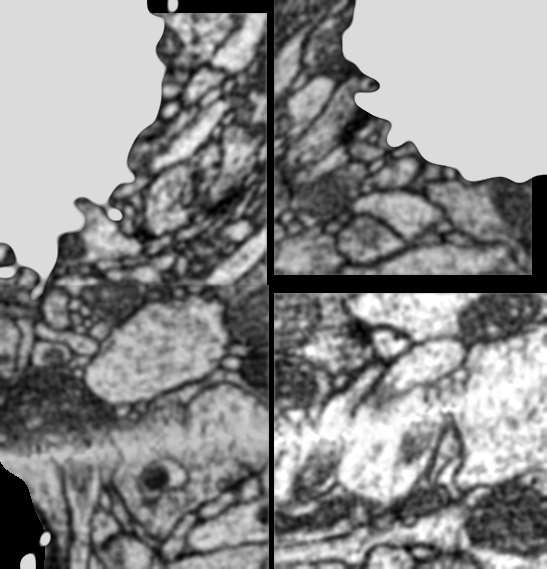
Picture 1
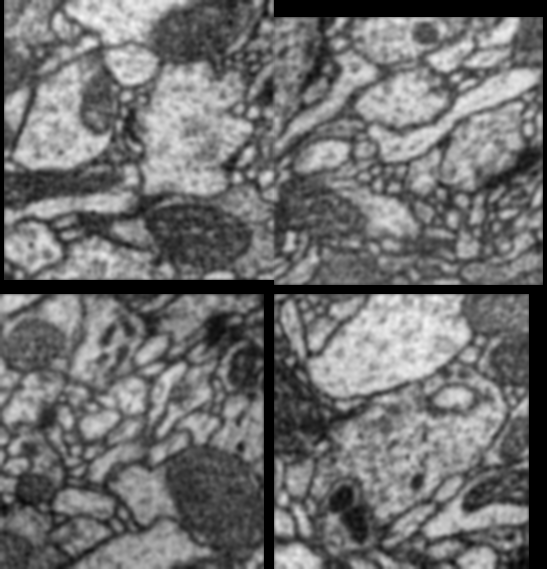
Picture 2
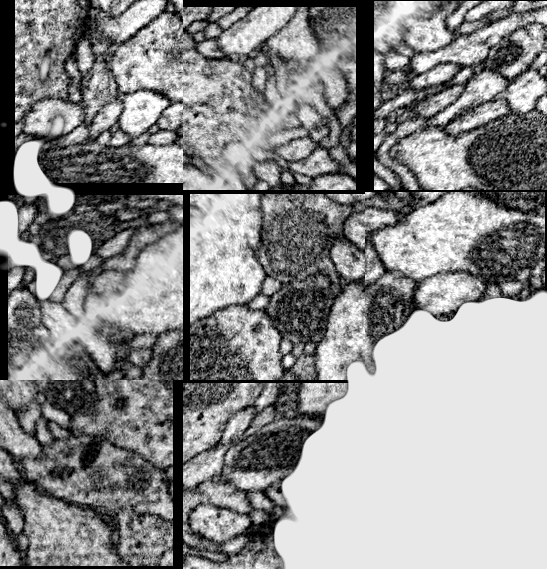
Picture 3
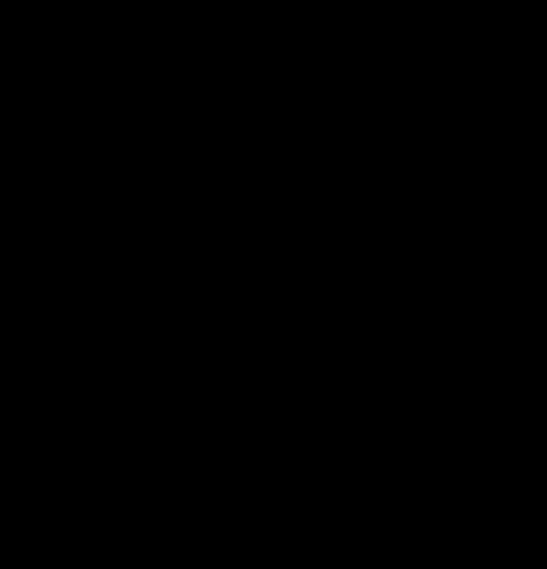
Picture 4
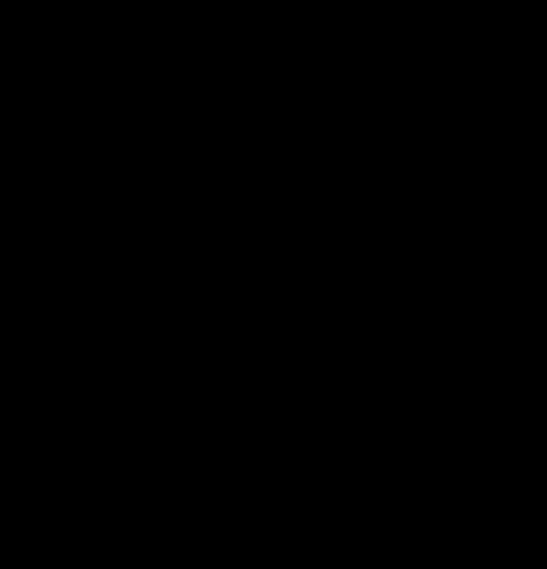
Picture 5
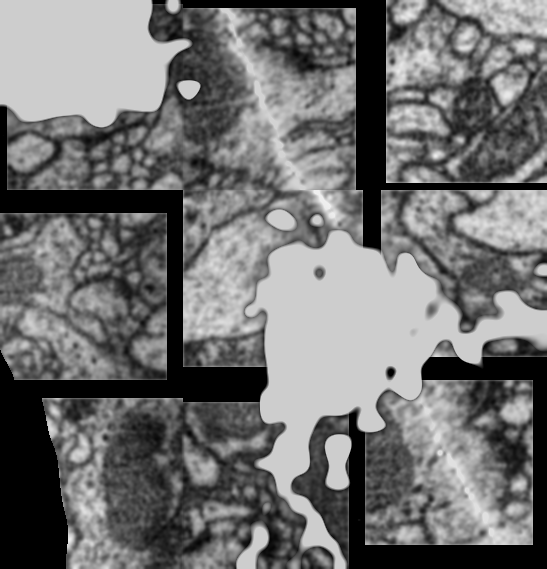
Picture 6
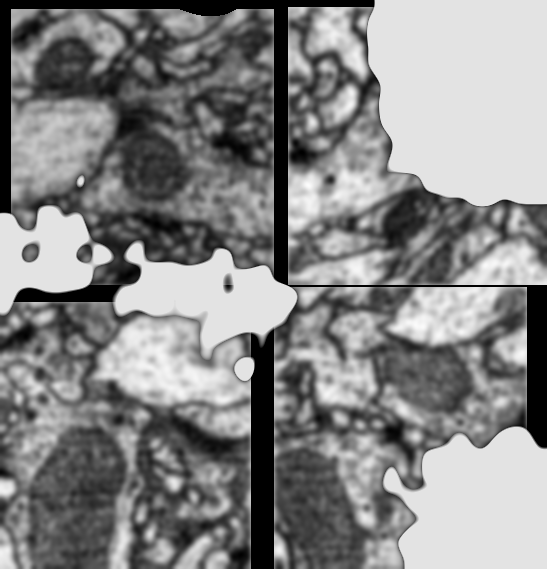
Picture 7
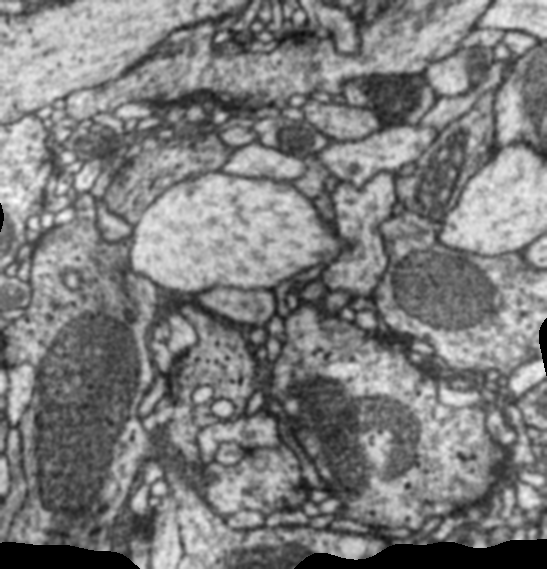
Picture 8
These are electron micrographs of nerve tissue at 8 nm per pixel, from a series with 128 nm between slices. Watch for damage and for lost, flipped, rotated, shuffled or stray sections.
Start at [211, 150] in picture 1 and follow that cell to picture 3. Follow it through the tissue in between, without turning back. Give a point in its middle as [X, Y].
[176, 117]

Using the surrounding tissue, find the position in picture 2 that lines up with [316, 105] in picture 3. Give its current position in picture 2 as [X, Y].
[26, 430]

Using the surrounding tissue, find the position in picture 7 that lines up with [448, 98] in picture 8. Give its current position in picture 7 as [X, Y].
[448, 207]

